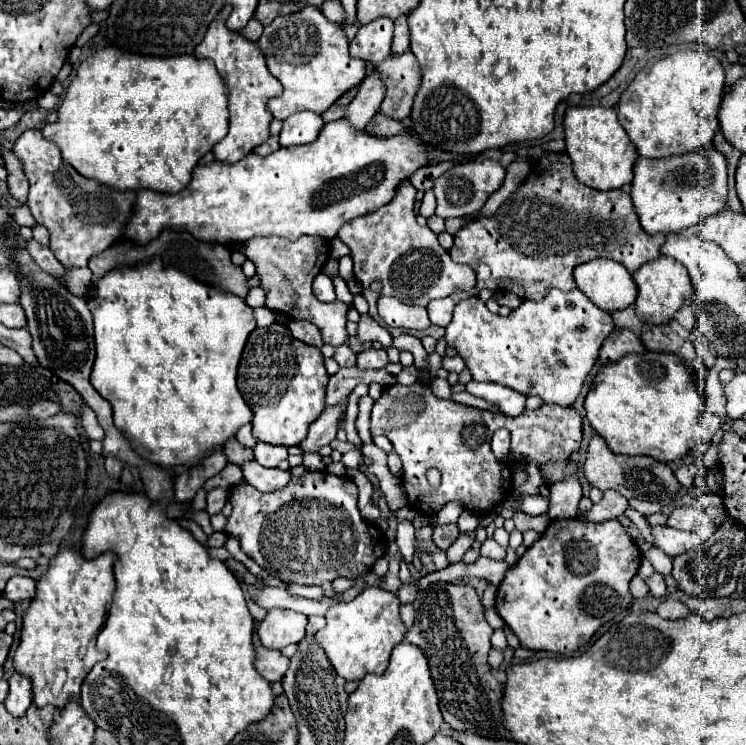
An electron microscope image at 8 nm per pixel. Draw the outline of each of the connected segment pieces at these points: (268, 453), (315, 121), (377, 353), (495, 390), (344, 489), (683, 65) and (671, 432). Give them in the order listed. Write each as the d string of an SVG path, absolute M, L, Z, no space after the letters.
M257 443L255 449L255 461L261 463L263 467L277 467L281 461L287 459L287 449L279 445L269 445L269 443Z
M301 111L293 113L289 119L285 119L281 129L281 147L297 147L305 143L313 143L319 137L319 131L323 127L321 115L313 111Z
M365 349L357 355L359 369L383 369L387 363L387 353L383 349Z
M469 381L467 393L493 403L505 415L519 415L525 409L525 397L503 385L485 385L485 383L477 383L477 381Z
M327 471L307 473L305 477L293 477L287 487L273 493L261 493L251 485L241 483L231 489L229 501L233 503L233 513L227 519L225 531L241 539L243 551L259 563L261 569L287 585L323 585L325 581L335 581L337 577L353 579L367 573L373 563L385 555L381 531L373 523L365 523L359 515L357 487L349 477L337 477Z
M677 51L665 59L647 63L637 77L629 83L629 87L621 93L617 103L617 113L623 129L631 137L639 155L643 157L669 157L697 151L701 145L713 139L719 129L717 109L721 105L725 87L725 69L717 57L703 51Z
M645 351L601 367L587 393L585 413L613 453L649 455L667 463L681 459L695 447L693 429L701 405L695 371L683 365L679 355Z

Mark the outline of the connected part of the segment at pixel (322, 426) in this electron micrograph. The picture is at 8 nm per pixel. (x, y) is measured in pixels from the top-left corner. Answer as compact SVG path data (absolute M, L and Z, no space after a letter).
M347 399L339 401L333 407L325 407L325 411L319 415L319 419L315 423L311 423L309 435L301 441L303 451L313 451L315 453L321 445L329 445L335 439L341 415L345 411L345 403L347 403Z

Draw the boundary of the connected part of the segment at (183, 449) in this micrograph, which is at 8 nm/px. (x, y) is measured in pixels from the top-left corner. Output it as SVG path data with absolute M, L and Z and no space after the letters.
M153 259L147 265L113 269L97 279L97 295L87 305L93 313L97 351L91 385L111 403L117 429L145 461L161 467L195 467L207 451L225 445L241 425L253 419L253 411L237 389L237 365L245 341L255 329L253 309L243 299L207 289L189 275L165 269L159 259Z

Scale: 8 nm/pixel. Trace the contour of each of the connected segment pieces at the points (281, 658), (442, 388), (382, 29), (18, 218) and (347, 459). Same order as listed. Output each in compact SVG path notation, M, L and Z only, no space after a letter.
M257 633L253 635L253 643L255 643L255 649L257 649L255 665L257 665L257 671L261 673L261 677L265 677L269 683L281 681L283 675L289 669L289 659L279 651L271 651L271 649L261 647L261 643L257 639Z
M435 377L429 385L431 385L433 393L435 393L439 399L449 399L449 397L451 397L451 385L449 385L447 379L439 379L439 377Z
M377 17L371 23L359 25L359 31L351 41L349 53L351 57L359 57L377 65L377 61L385 59L391 53L391 37L393 21L387 17Z
M20 205L15 208L13 216L12 218L20 227L26 226L32 228L36 225L36 221L26 205Z
M357 449L357 451L349 451L349 453L343 453L343 465L347 467L347 469L359 469L361 467L361 463L363 463L363 455L361 455L361 451Z

